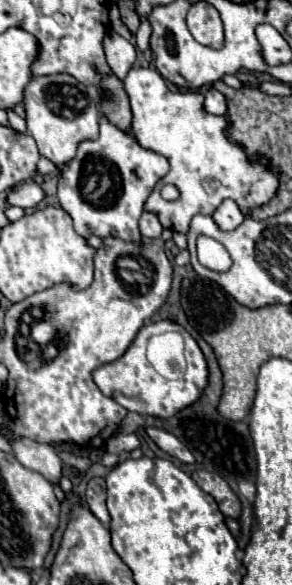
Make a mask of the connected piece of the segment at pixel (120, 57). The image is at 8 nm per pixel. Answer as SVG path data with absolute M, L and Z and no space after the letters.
M108 31L108 35L104 37L104 53L106 53L106 61L108 61L110 69L120 79L126 77L126 73L130 71L130 67L136 61L134 45L114 31Z

